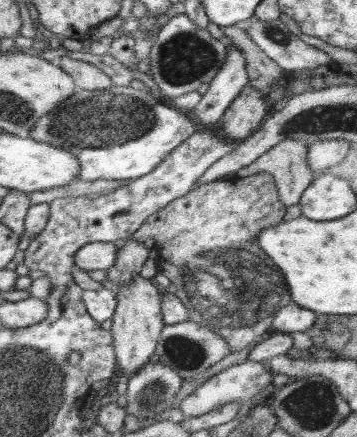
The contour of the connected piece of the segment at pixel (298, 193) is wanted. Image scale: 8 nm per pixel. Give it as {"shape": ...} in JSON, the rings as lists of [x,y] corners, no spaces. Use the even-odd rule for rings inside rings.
{"shape":[[[285,137],[281,143],[275,144],[269,151],[262,153],[253,163],[246,165],[239,171],[236,171],[236,177],[242,178],[259,172],[270,173],[274,177],[278,199],[282,205],[287,208],[291,205],[298,205],[305,189],[311,185],[311,181],[317,176],[307,164],[308,146],[299,139],[289,139]]]}

